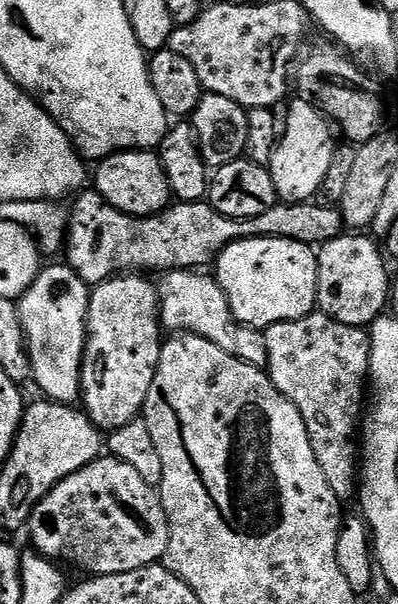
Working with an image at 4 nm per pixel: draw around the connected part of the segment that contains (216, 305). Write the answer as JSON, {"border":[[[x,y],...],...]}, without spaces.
{"border":[[[170,270],[157,286],[159,321],[166,331],[203,336],[223,352],[260,370],[267,367],[267,340],[260,329],[244,326],[231,312],[227,296],[216,277],[197,270]]]}

